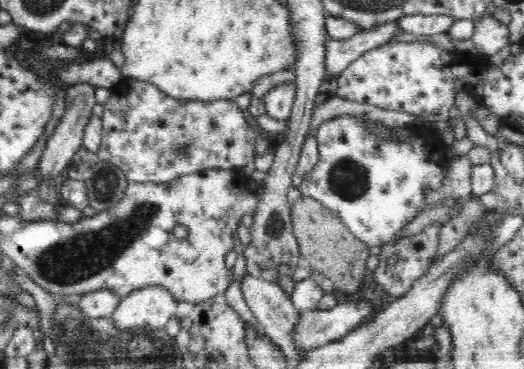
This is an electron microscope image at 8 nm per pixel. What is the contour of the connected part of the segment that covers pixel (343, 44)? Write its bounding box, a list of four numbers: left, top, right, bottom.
[323,16,401,82]

